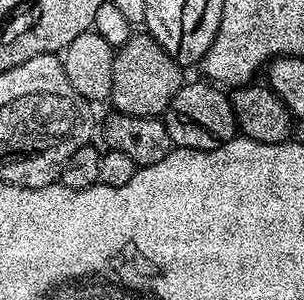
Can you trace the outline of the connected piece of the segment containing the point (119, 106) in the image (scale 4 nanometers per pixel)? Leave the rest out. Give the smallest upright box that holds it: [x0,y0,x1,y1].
[110,33,183,117]

